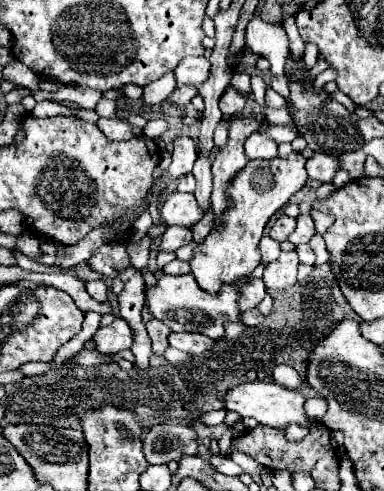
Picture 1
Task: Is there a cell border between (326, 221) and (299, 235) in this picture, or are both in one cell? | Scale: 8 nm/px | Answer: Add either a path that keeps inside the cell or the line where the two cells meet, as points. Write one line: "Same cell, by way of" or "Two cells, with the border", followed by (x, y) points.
Two cells, with the border (310, 213), (314, 220), (317, 234)

